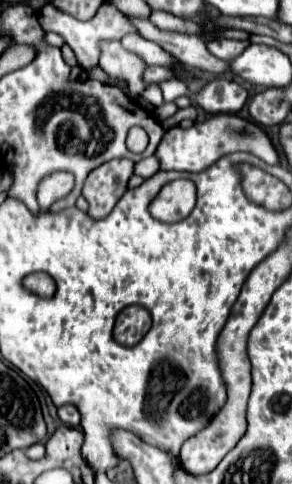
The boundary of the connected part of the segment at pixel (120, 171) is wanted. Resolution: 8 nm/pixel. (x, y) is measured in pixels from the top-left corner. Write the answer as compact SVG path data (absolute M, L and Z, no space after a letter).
M114 159L88 175L90 181L90 209L88 215L102 219L106 217L118 199L128 191L128 179L134 175L134 161Z

